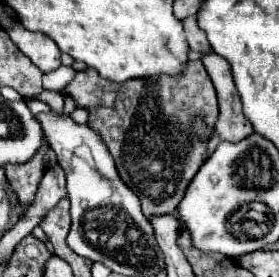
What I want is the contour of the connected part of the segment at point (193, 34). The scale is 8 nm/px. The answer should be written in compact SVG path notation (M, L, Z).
M186 17L184 19L184 31L186 31L186 41L188 41L192 51L206 51L206 49L210 49L206 33L198 27L196 17Z

